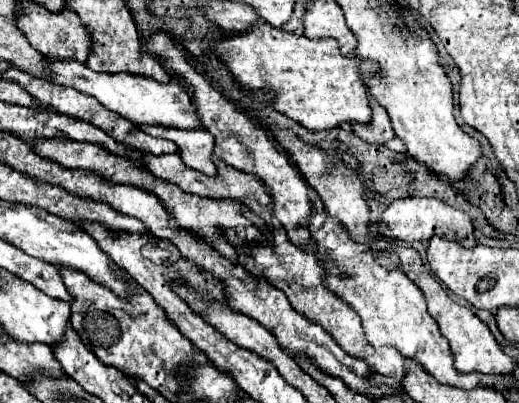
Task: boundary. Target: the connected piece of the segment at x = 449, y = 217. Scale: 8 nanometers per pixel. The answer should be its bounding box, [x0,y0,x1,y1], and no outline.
[379,198,477,248]

